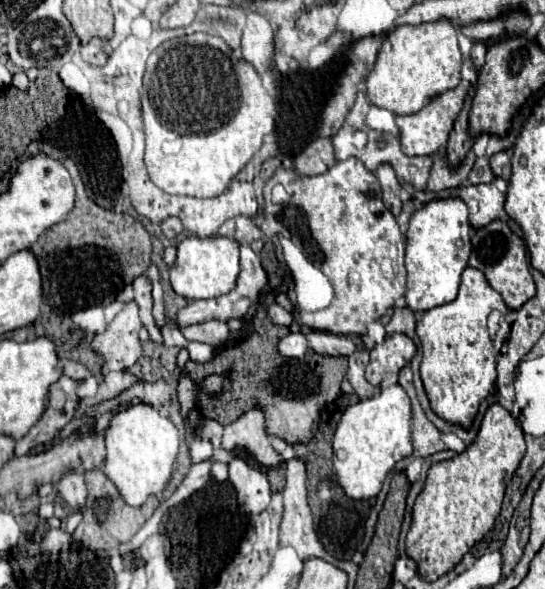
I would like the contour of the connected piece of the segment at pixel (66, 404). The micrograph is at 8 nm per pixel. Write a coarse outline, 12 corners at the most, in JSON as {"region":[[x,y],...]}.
{"region":[[76,381],[52,383],[40,421],[16,443],[24,457],[74,417]]}

